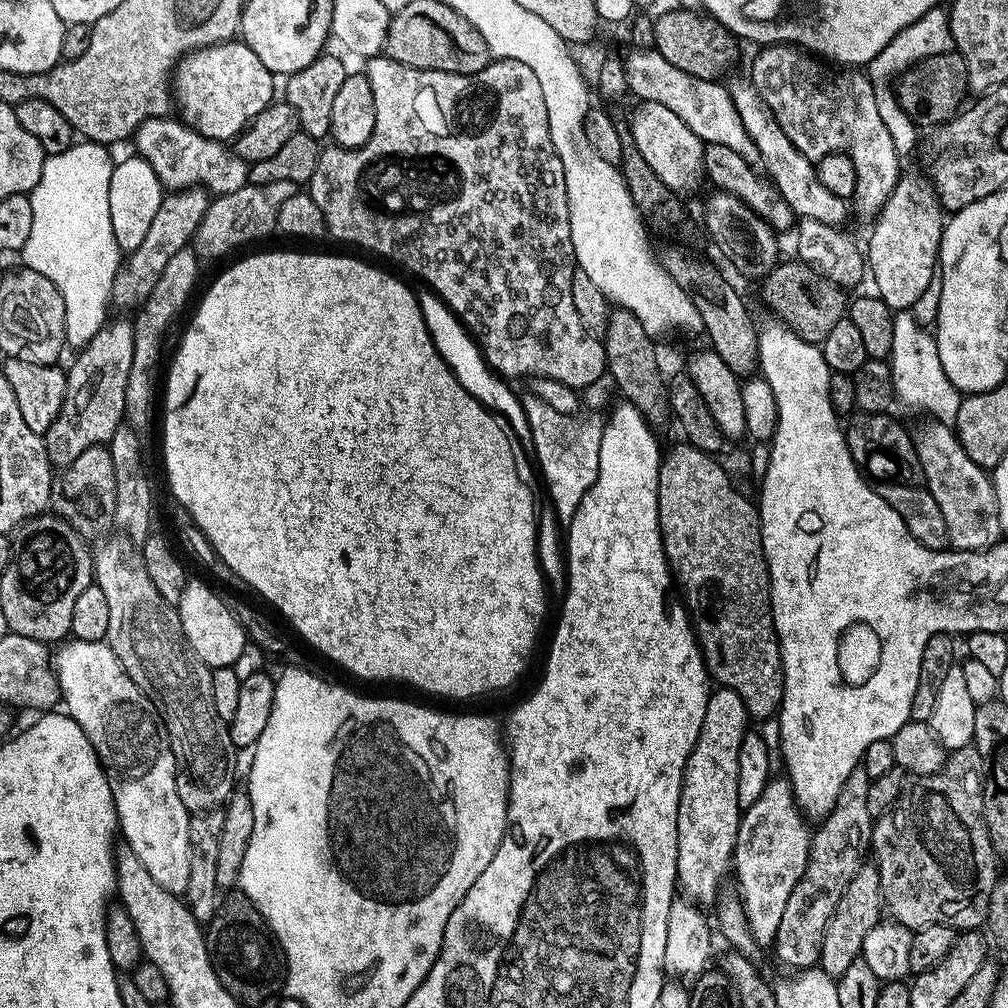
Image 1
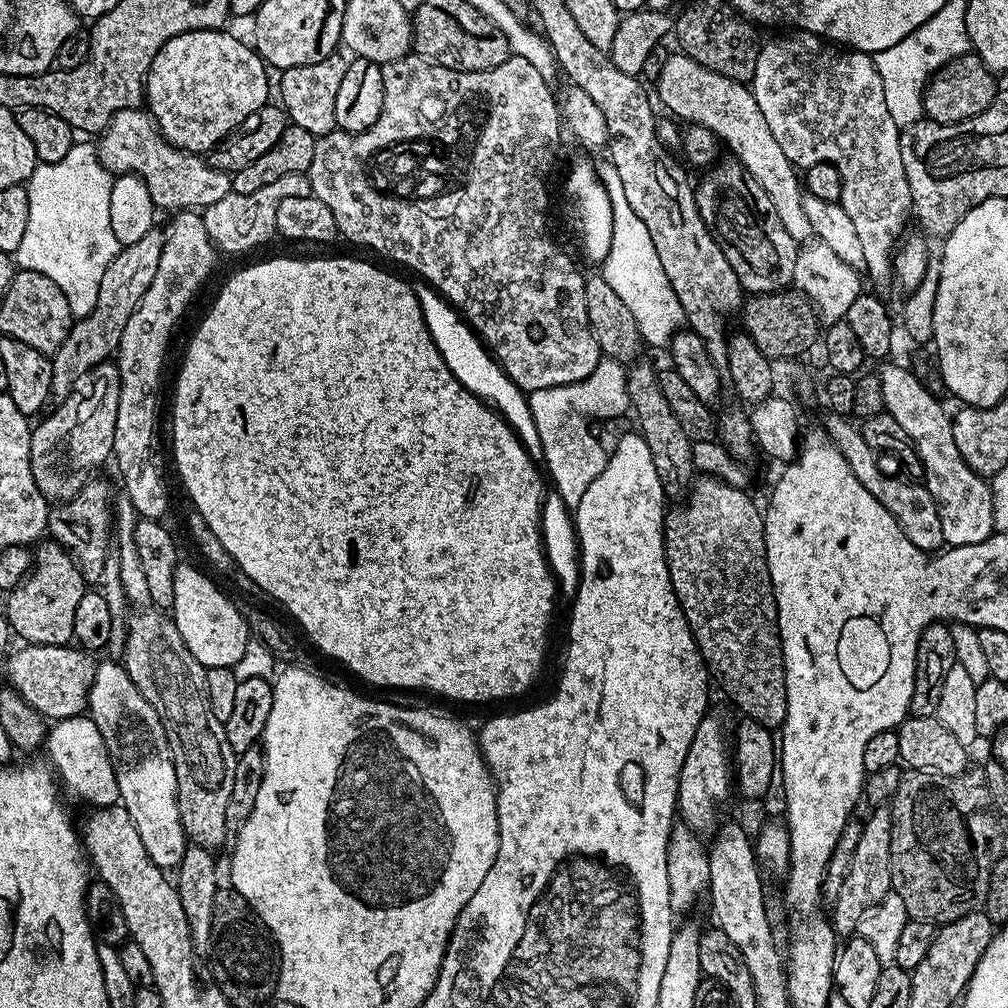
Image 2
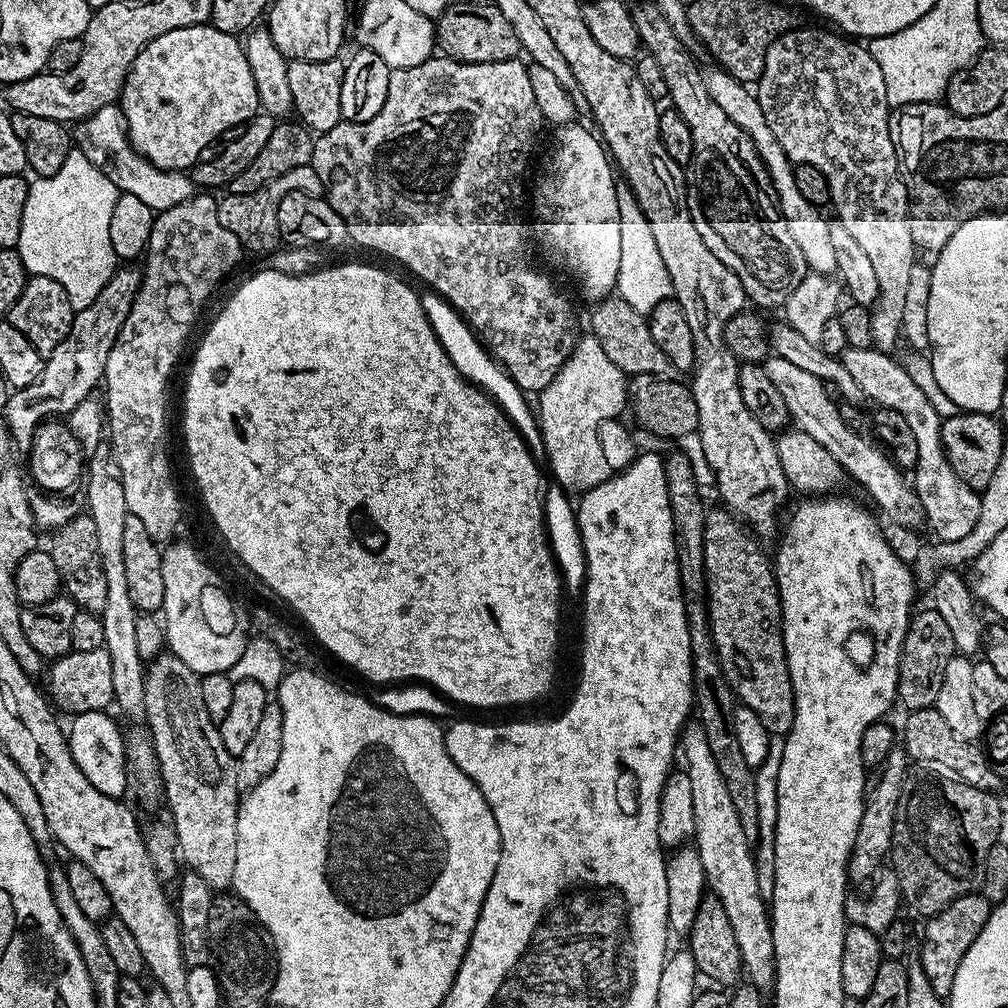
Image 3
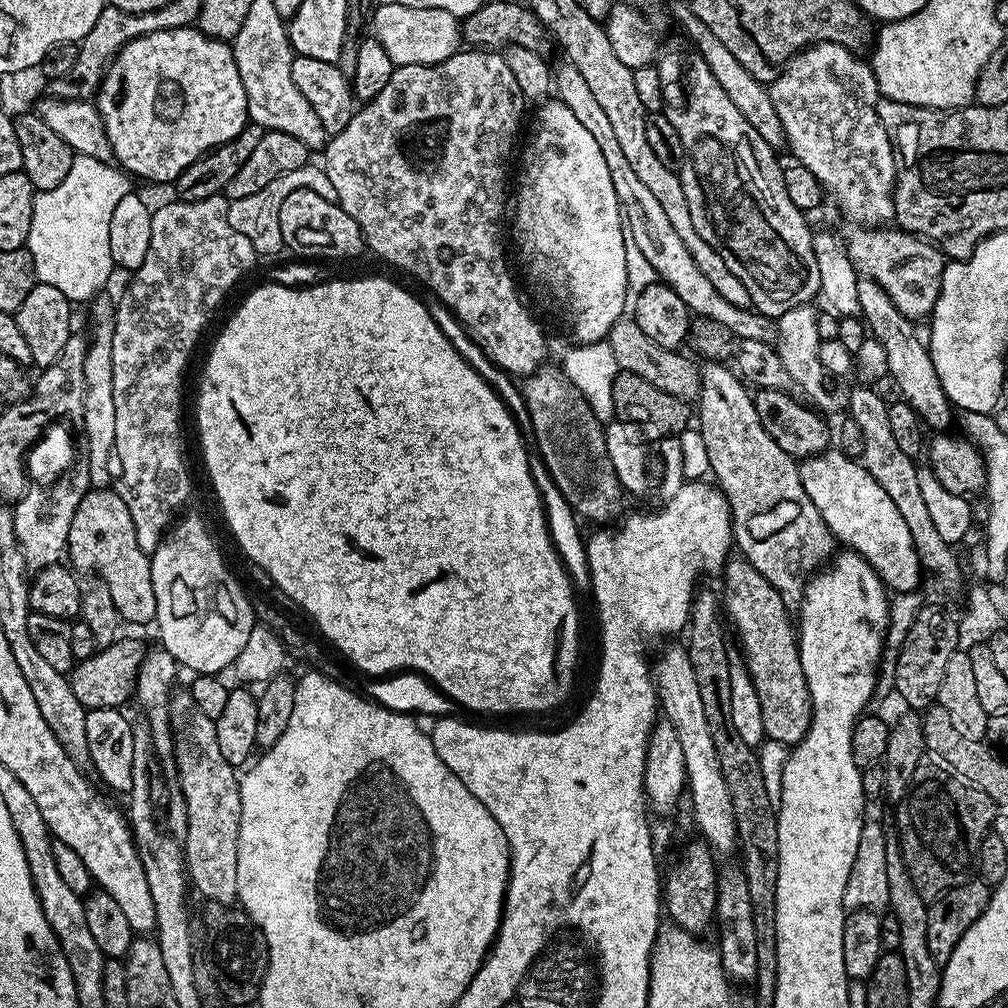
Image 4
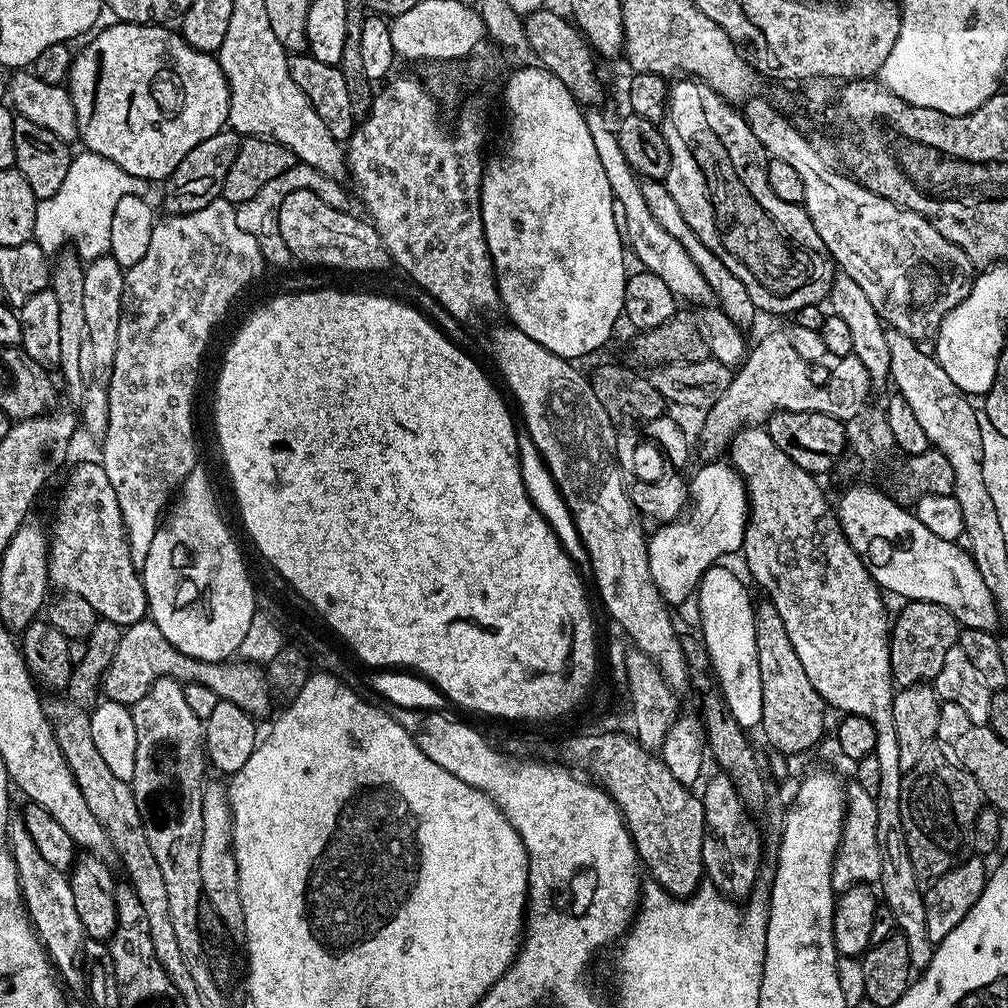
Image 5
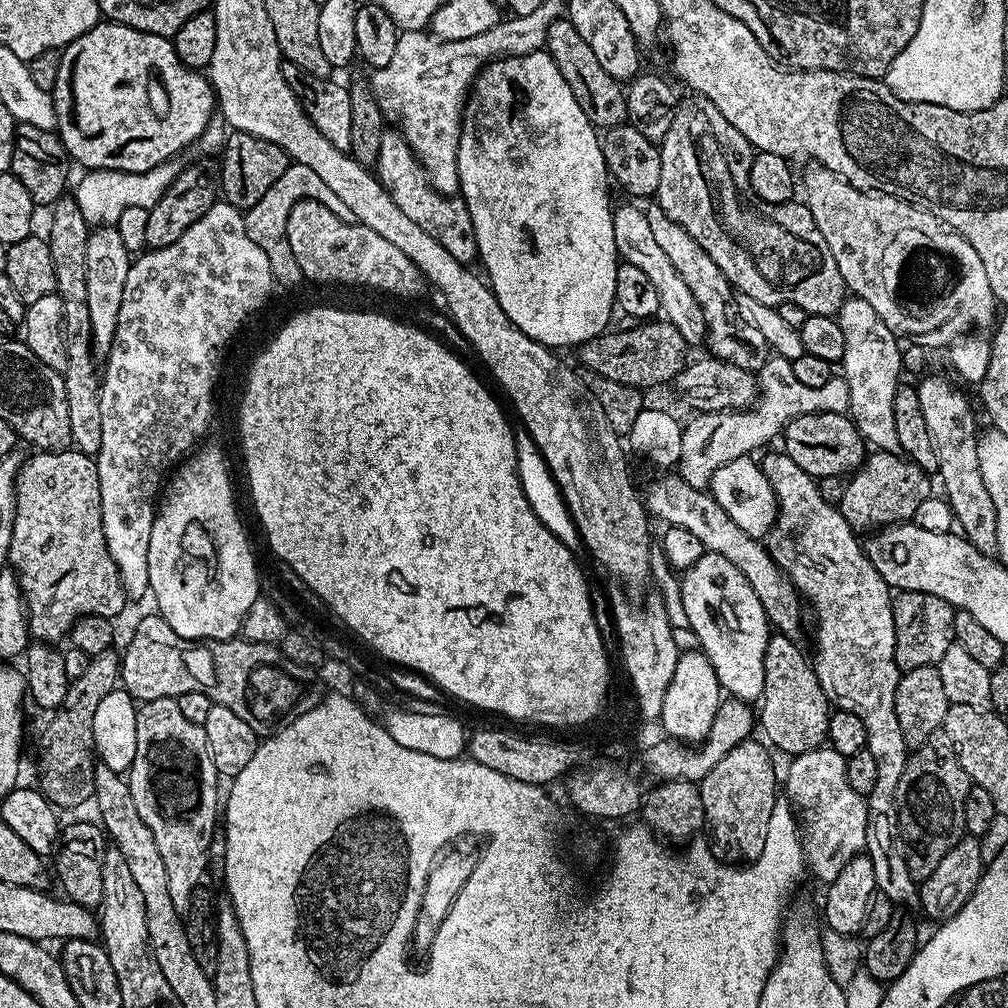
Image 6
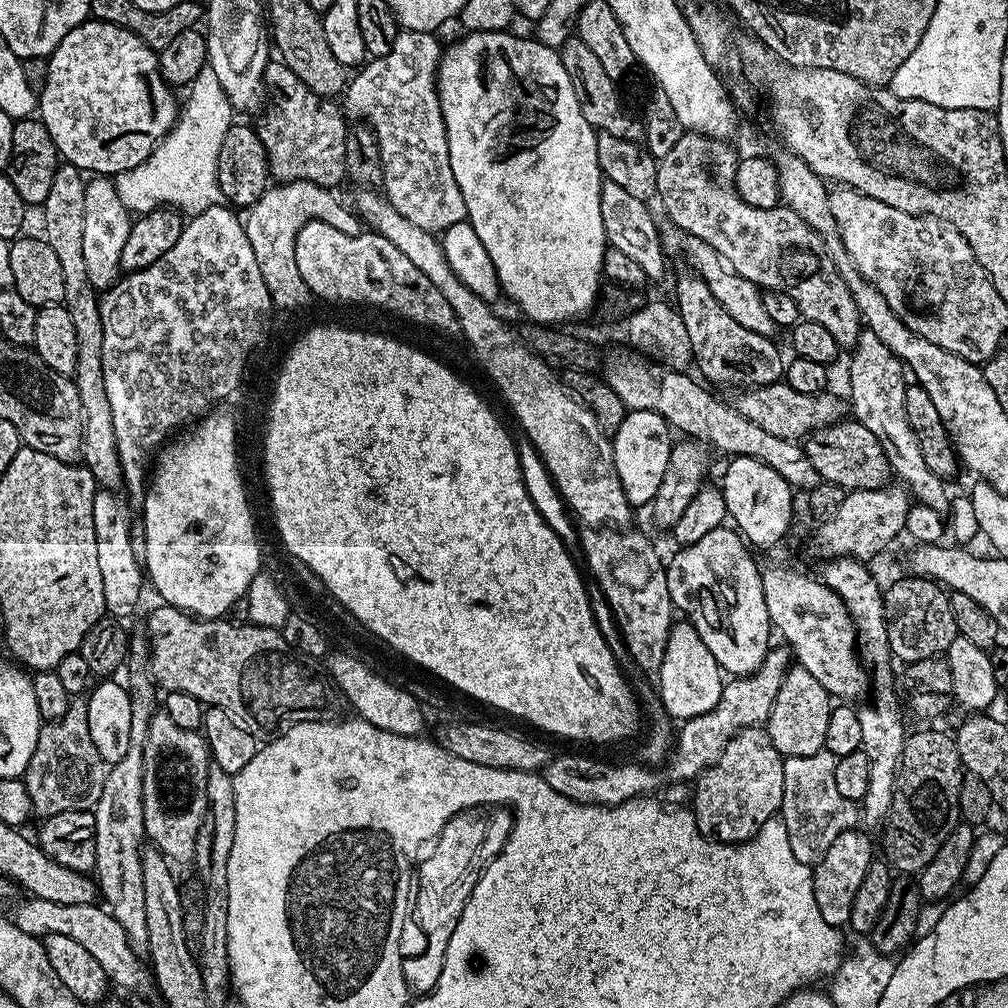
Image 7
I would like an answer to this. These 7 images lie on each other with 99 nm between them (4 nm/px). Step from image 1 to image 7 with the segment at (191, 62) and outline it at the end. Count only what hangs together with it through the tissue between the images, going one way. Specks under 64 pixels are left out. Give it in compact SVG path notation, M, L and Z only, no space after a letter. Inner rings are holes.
M89 18L74 30L70 30L70 34L66 34L66 38L62 38L62 42L58 42L58 46L52 51L52 55L47 57L47 61L48 73L46 74L45 88L38 95L38 118L44 123L46 130L50 130L50 138L54 138L54 146L61 157L85 174L114 178L119 172L134 170L134 166L146 162L149 154L160 145L164 135L176 124L178 115L177 93L162 78L159 55L153 52L150 46L146 46L146 42L142 42L142 38L138 38L138 34L134 34L122 26L111 24L105 20Z

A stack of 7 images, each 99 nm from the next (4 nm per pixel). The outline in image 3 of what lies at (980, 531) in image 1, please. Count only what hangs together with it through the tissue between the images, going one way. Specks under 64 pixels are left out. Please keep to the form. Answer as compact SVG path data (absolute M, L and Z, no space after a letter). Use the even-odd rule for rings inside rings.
M876 347L870 348L848 348L842 357L846 370L851 377L858 382L862 388L862 394L869 401L873 400L873 405L898 410L906 422L910 422L910 431L914 434L914 439L918 442L918 462L914 469L914 487L918 498L922 502L924 519L927 527L932 527L932 532L937 541L958 542L958 538L966 538L970 530L974 530L974 522L978 522L978 510L980 509L980 492L975 488L966 486L952 473L952 468L948 464L948 453L944 450L942 442L942 421L939 414L932 406L929 399L922 394L921 387L910 378L904 369L903 363L899 359L895 360L895 355L882 353Z

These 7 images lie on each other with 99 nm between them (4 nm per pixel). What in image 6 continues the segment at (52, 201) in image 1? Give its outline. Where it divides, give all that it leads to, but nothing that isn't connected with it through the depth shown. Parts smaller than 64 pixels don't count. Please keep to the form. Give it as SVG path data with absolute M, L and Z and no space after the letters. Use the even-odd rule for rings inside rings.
M176 162L159 164L148 172L106 172L103 170L88 170L83 173L80 185L74 191L74 198L78 202L78 210L87 218L92 226L115 225L118 214L126 210L126 206L142 206L153 208L166 194L170 182L179 174L181 165Z

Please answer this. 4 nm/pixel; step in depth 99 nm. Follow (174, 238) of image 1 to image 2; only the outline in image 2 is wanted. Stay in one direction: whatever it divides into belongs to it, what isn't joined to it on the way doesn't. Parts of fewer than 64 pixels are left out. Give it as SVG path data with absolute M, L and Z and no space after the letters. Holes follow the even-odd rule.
M153 226L149 232L142 234L142 238L138 238L138 242L123 245L114 262L106 266L106 274L102 274L102 282L98 286L98 302L94 302L94 310L73 323L62 346L58 346L51 357L52 396L57 401L68 397L74 382L78 382L78 378L82 378L86 370L105 363L119 349L122 330L126 330L130 314L134 314L138 302L142 302L142 294L146 294L146 290L150 290L150 282L154 282L158 260L162 258L164 233L163 227Z

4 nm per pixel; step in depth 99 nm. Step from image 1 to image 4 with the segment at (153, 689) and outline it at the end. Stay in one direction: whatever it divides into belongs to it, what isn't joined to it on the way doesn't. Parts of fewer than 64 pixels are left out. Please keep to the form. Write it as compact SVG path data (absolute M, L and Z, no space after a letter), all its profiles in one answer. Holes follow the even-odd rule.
M176 690L172 692L172 701L168 703L168 720L172 724L172 756L176 760L176 776L180 779L179 795L184 798L184 805L188 811L188 829L182 834L182 849L186 863L186 876L193 889L200 891L204 898L214 902L235 905L238 900L238 838L240 837L240 782L237 769L230 762L226 762L222 755L222 749L218 747L218 734L216 733L216 722L206 718L202 710L198 710L198 702L194 702L191 691Z

